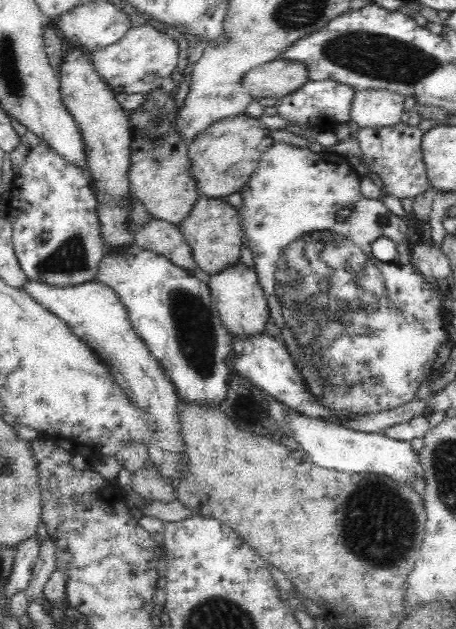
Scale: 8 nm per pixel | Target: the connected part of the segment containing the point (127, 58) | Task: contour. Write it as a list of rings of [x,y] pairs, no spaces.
[[[152,25],[129,29],[123,38],[93,53],[93,67],[116,95],[142,94],[161,87],[163,80],[173,74],[178,63],[177,42],[157,31]]]

